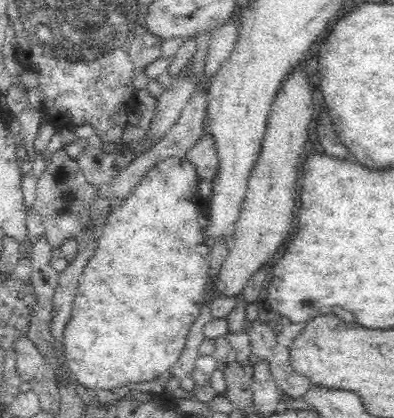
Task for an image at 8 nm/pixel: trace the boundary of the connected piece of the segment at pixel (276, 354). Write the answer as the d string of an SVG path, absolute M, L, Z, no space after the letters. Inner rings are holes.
M259 321L250 332L250 342L251 353L267 364L284 399L298 399L310 379L292 368L288 349L279 345L272 329Z

